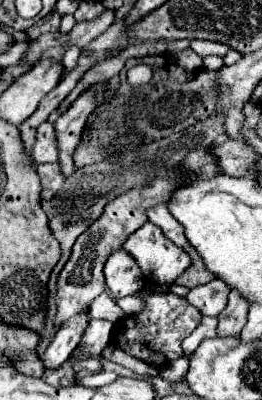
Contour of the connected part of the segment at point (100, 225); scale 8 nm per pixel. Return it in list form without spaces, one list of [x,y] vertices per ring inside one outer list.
[[[156,179],[150,185],[142,185],[136,189],[130,189],[122,195],[118,195],[114,201],[110,201],[104,207],[104,213],[100,215],[98,221],[94,221],[74,243],[72,253],[68,263],[64,265],[64,269],[58,275],[56,281],[56,319],[54,319],[54,329],[58,331],[64,321],[68,321],[70,317],[76,317],[80,313],[84,313],[92,299],[98,297],[104,289],[104,261],[122,247],[122,243],[126,241],[126,237],[130,237],[136,229],[140,229],[146,223],[146,209],[156,205],[156,203],[164,203],[168,199],[168,195],[172,193],[172,189],[176,189],[176,181],[172,179]]]

